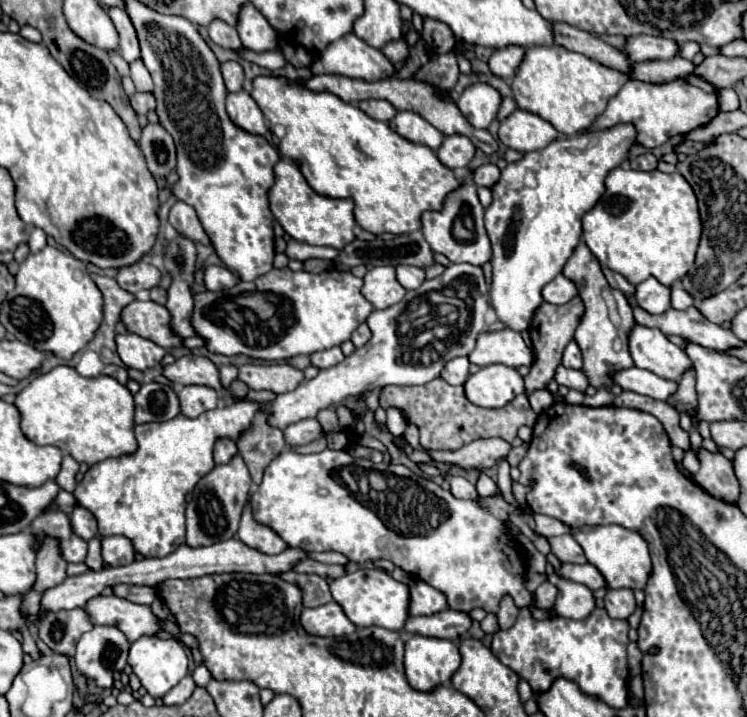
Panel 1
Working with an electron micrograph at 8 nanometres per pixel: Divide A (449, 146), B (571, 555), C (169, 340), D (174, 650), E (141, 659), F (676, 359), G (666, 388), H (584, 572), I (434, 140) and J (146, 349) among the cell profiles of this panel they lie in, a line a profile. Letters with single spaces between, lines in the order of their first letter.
A
B
C
D E
F
G
H
I
J

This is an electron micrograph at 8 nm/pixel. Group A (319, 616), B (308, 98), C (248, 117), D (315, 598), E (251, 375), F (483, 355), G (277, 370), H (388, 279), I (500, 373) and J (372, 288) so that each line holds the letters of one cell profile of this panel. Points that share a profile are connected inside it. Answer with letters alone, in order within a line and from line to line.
A
B
C
D
E G
F
H J
I

